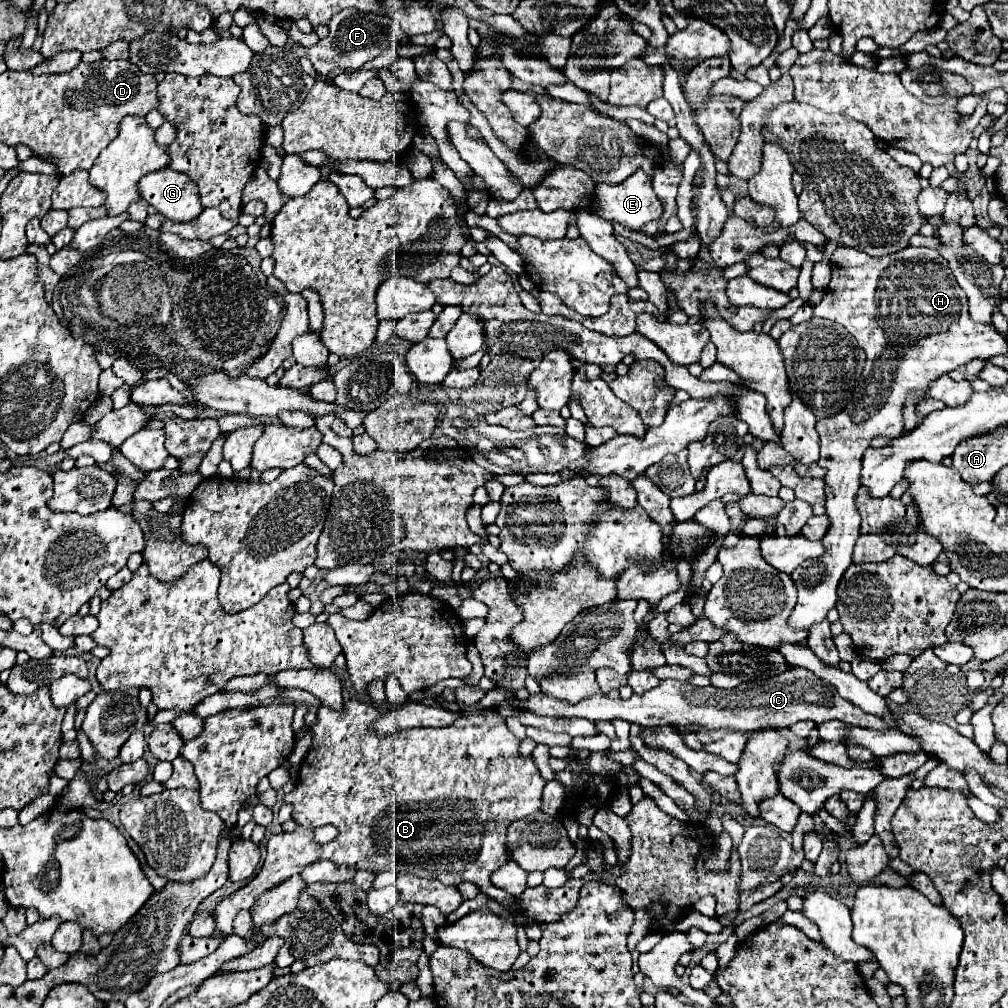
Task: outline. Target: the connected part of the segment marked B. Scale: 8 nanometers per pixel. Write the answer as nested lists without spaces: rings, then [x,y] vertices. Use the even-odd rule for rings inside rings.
[[[358,699],[346,701],[340,711],[318,711],[316,721],[312,723],[312,745],[302,761],[298,785],[292,793],[284,795],[286,803],[294,803],[292,819],[296,821],[296,829],[292,833],[272,835],[268,841],[268,855],[258,875],[214,907],[212,917],[216,917],[216,929],[212,937],[230,937],[234,933],[232,927],[238,911],[250,911],[262,893],[300,873],[306,865],[324,859],[336,865],[350,865],[374,873],[398,871],[424,879],[438,879],[444,885],[470,881],[480,889],[480,893],[488,895],[512,913],[518,925],[534,925],[534,919],[522,915],[522,907],[516,897],[490,883],[490,875],[502,867],[502,863],[508,863],[504,847],[508,825],[538,811],[542,805],[540,797],[546,783],[532,757],[524,759],[520,755],[520,739],[506,727],[504,717],[494,713],[460,717],[452,727],[442,729],[416,727],[396,731],[392,735],[374,735],[370,731],[370,723],[384,711],[390,711],[386,703],[376,707],[374,703]],[[326,823],[338,827],[340,835],[334,841],[320,845],[314,841],[314,829]]]

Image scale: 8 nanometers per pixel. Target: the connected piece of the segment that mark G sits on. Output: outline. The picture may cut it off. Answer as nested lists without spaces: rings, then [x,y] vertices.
[[[168,167],[144,175],[136,187],[142,199],[172,221],[192,221],[202,211],[196,183]]]

